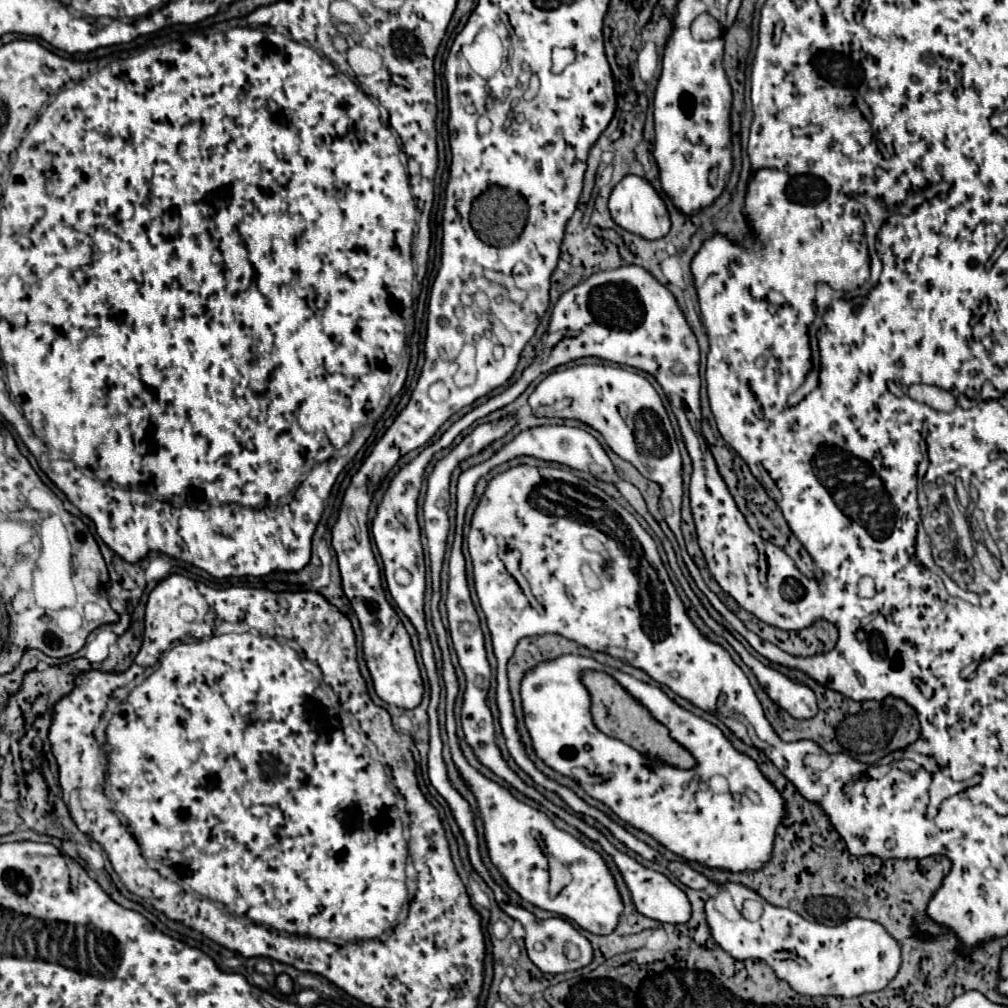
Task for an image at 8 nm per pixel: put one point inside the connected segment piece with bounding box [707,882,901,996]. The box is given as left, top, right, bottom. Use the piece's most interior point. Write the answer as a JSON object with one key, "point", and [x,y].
{"point":[859,956]}

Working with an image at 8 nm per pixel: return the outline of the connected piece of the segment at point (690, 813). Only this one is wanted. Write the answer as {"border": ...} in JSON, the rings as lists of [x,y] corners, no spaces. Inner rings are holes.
{"border":[[[559,656],[547,664],[539,664],[527,672],[521,682],[521,700],[525,724],[533,738],[533,748],[539,758],[553,770],[571,776],[573,768],[585,768],[591,774],[605,774],[609,778],[597,784],[585,784],[587,792],[607,804],[621,820],[651,834],[671,852],[711,868],[727,868],[731,872],[761,868],[769,858],[775,828],[783,818],[783,798],[775,786],[761,774],[757,764],[739,754],[723,732],[711,722],[679,706],[679,724],[673,722],[677,704],[657,686],[635,680],[633,676],[609,668],[585,656]],[[597,670],[613,676],[649,714],[669,730],[669,736],[679,742],[695,758],[691,770],[675,768],[659,758],[647,758],[623,744],[621,740],[605,736],[591,718],[590,693],[581,682],[581,674]],[[721,774],[729,782],[725,794],[715,794],[709,788],[709,778]],[[767,836],[767,846],[763,844]]]}

